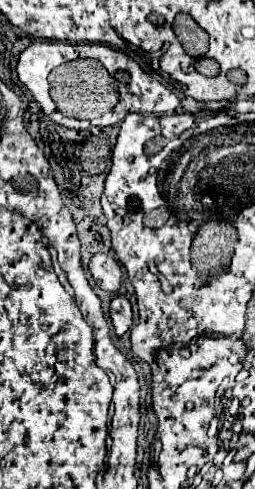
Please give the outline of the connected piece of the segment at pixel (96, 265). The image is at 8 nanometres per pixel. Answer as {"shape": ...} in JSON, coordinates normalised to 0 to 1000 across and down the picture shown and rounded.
{"shape":[[[373,517],[357,526],[357,534],[349,534],[349,554],[357,554],[373,579],[396,591],[459,603],[459,595],[475,587],[482,558],[475,558],[467,538],[435,521],[420,521],[420,517]]]}

